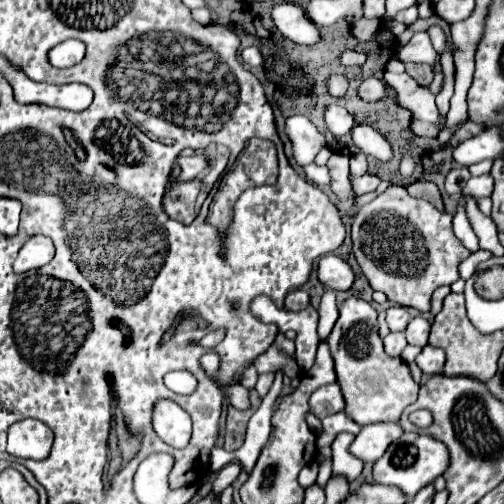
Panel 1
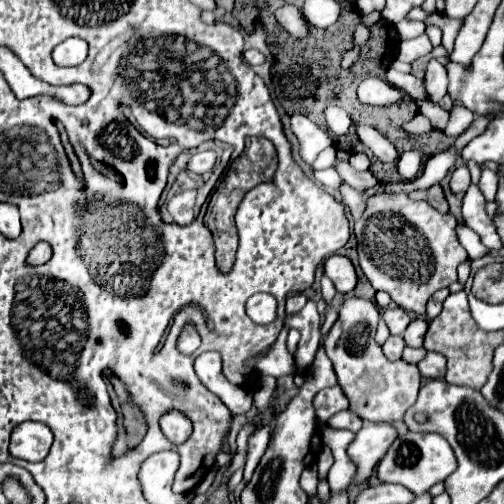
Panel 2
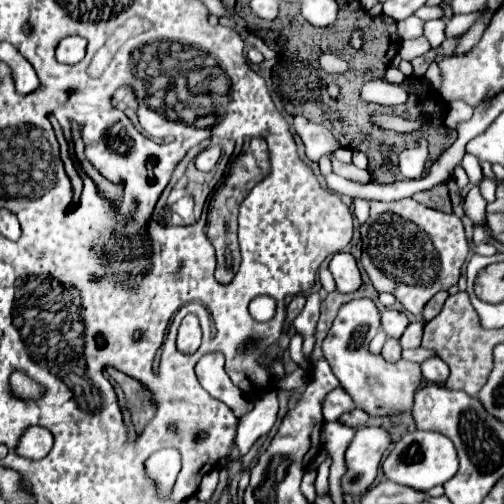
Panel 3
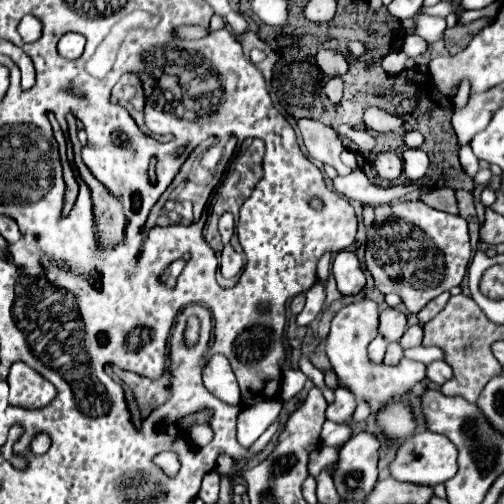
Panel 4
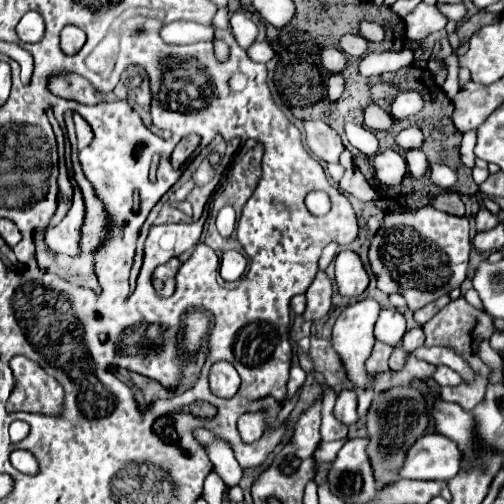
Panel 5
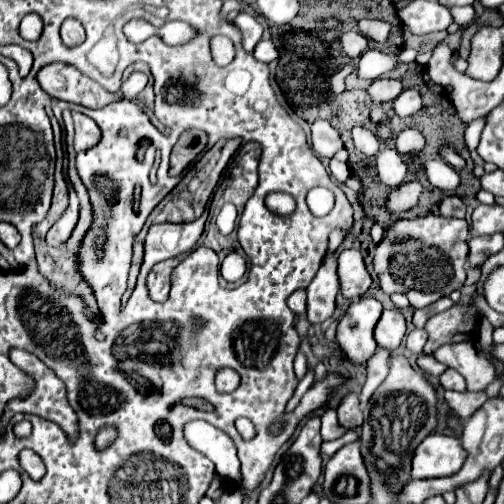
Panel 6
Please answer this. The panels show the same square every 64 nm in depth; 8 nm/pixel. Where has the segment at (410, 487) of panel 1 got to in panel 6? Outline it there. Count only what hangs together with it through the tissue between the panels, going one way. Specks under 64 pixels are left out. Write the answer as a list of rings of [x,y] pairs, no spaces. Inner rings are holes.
[[[430,434],[426,436],[412,458],[412,478],[444,478],[454,476],[464,464],[466,450],[456,436]]]

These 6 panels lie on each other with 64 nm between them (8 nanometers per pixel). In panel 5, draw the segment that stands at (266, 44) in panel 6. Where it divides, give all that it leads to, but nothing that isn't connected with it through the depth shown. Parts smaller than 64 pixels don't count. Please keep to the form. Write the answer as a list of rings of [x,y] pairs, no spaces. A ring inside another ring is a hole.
[[[254,42],[254,44],[248,48],[248,56],[250,56],[254,62],[268,62],[268,60],[274,56],[274,50],[268,46],[268,42]]]

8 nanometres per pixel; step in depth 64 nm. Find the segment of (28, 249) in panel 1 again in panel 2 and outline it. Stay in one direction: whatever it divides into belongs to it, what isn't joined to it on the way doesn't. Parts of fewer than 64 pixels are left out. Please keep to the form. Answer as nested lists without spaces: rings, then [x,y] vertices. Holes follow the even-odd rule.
[[[38,242],[38,244],[34,244],[34,246],[30,248],[30,252],[28,252],[28,256],[26,256],[26,262],[28,262],[30,266],[38,266],[38,264],[48,262],[50,258],[52,258],[52,248],[50,248],[50,244],[48,244],[48,242]]]

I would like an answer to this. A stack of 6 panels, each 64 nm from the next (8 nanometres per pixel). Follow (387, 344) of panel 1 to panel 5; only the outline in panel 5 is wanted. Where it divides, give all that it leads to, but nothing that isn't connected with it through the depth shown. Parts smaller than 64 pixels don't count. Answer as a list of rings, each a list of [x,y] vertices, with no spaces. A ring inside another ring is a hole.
[[[394,346],[392,354],[390,354],[390,360],[388,360],[390,368],[392,368],[392,370],[402,368],[402,366],[404,366],[404,360],[406,360],[406,352],[404,352],[400,346]]]

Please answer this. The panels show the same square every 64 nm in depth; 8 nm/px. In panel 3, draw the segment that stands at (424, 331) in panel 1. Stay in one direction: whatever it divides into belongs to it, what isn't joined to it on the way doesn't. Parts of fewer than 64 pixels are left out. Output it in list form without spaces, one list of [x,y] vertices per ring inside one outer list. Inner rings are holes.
[[[412,322],[400,338],[402,348],[418,348],[422,342],[422,330],[424,330],[424,322]]]

